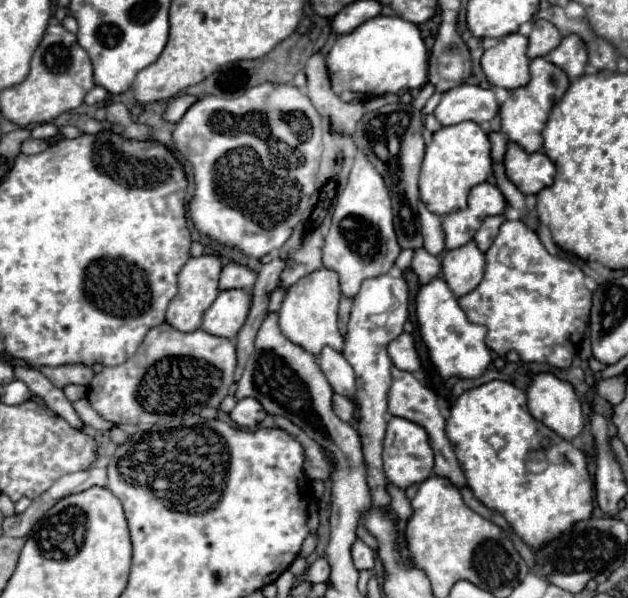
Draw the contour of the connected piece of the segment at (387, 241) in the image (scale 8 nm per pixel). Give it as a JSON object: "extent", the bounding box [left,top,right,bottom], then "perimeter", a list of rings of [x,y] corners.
{"extent":[323,151,401,299],"perimeter":[[[357,151],[349,183],[337,203],[337,209],[333,211],[331,229],[325,237],[323,265],[339,273],[343,295],[353,299],[361,281],[389,273],[399,253],[401,247],[397,245],[397,235],[393,229],[393,211],[385,181],[377,173],[373,163],[365,157],[365,153]]]}

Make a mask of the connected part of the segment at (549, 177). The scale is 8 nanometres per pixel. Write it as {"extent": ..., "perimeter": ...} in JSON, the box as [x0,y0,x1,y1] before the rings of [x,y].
{"extent":[505,141,555,195],"perimeter":[[[511,141],[505,153],[505,173],[521,193],[535,195],[553,183],[555,165],[545,153],[527,153]]]}

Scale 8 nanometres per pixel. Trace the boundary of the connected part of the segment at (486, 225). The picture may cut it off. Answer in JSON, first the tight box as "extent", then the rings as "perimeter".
{"extent":[473,215,503,253],"perimeter":[[[497,215],[497,217],[487,217],[487,219],[481,223],[481,227],[477,229],[473,241],[477,241],[477,247],[479,247],[483,253],[489,249],[489,245],[491,245],[493,239],[497,237],[501,223],[503,223],[503,217],[499,217],[499,215]]]}

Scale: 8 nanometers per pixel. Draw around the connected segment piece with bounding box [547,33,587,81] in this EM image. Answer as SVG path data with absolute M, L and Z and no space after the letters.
M575 33L563 37L561 45L557 49L553 49L547 57L557 67L561 67L563 71L567 71L567 75L569 75L571 81L577 79L577 77L581 77L583 75L583 69L587 65L587 49L585 49L585 43Z

